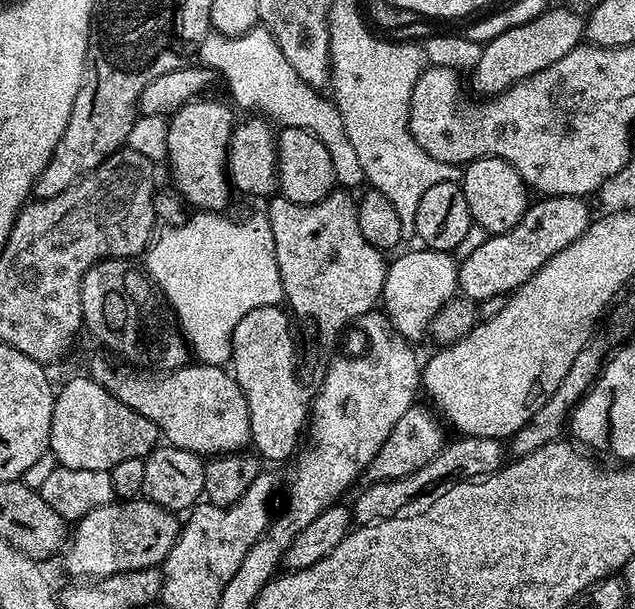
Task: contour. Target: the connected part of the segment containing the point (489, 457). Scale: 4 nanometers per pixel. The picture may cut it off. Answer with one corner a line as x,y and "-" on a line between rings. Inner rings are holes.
460,436
455,440
457,442
449,441
444,449
438,452
438,456
434,456
434,460
430,460
430,464
418,468
418,472
410,472
410,476
406,476
405,478
391,478
385,482
373,482
365,485
366,488
357,496
356,503
351,503
350,509
353,519
360,526
369,526
374,520
405,518
411,514
421,514
430,504
434,504
436,495
441,490
448,490
451,486
457,486
460,482
471,482
486,478
489,474
493,474
495,470
505,465
506,458
504,458
504,450
506,454
506,446
501,439

